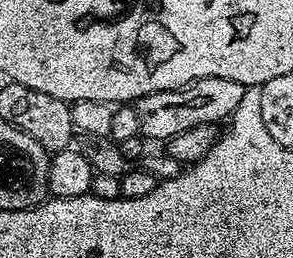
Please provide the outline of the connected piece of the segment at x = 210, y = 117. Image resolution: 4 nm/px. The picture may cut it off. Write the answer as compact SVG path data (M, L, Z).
M204 78L178 90L151 92L135 103L141 134L149 140L168 140L179 136L179 132L187 132L187 128L195 128L195 124L224 123L239 108L239 100L243 100L244 91L245 86L235 80Z

